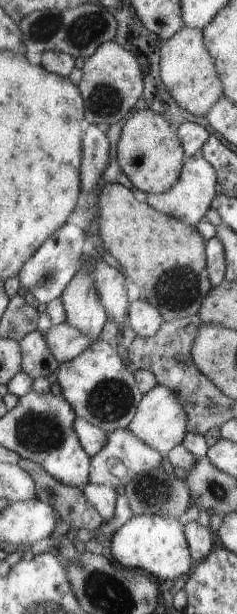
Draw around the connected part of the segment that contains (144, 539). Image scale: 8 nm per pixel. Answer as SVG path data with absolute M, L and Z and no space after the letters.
M133 515L124 526L110 534L106 553L114 562L125 568L146 571L157 581L174 580L188 574L194 564L184 534L184 522L158 515Z

